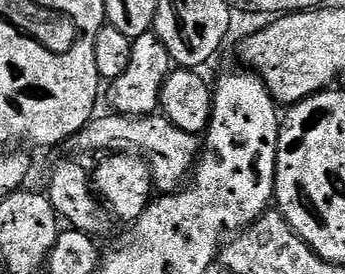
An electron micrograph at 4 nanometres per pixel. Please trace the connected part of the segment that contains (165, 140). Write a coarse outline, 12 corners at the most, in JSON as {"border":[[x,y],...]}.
{"border":[[107,113],[76,133],[92,153],[138,153],[154,190],[174,193],[194,172],[200,136],[156,113]]}

